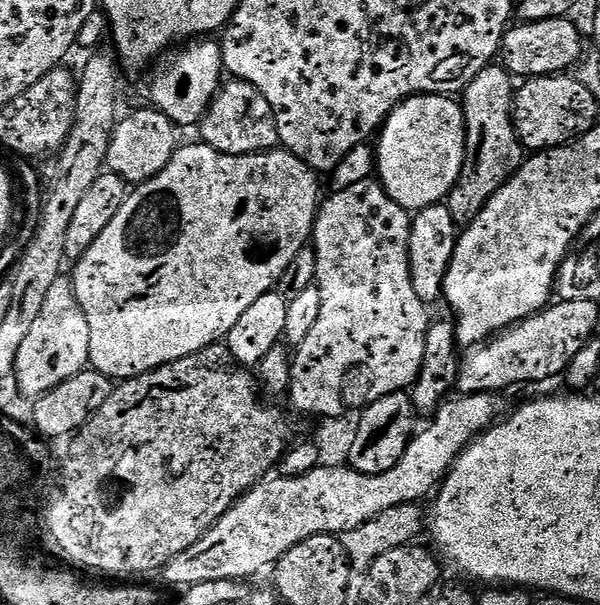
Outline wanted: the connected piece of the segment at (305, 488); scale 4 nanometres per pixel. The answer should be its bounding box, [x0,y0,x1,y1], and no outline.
[162,393,505,589]

